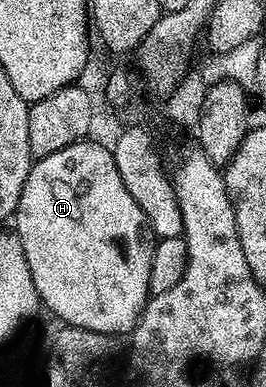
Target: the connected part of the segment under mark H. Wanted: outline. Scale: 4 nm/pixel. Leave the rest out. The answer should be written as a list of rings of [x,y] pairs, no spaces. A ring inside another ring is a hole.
[[[90,142],[68,145],[31,166],[18,202],[16,234],[24,245],[24,257],[28,257],[28,269],[45,310],[47,307],[56,318],[63,319],[60,320],[63,324],[71,327],[122,337],[133,332],[151,298],[148,273],[154,252],[152,232],[146,214],[136,205],[128,189],[102,191],[102,187],[110,187],[110,183],[106,183],[106,179],[94,179],[94,167],[106,167],[106,163],[94,163],[94,159],[111,159],[114,152],[107,144],[105,147],[102,143]]]

